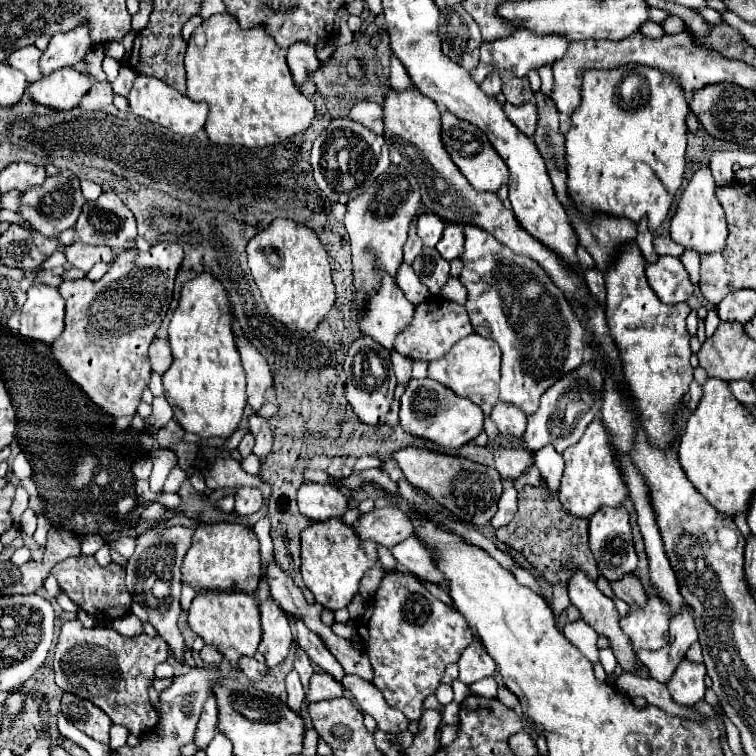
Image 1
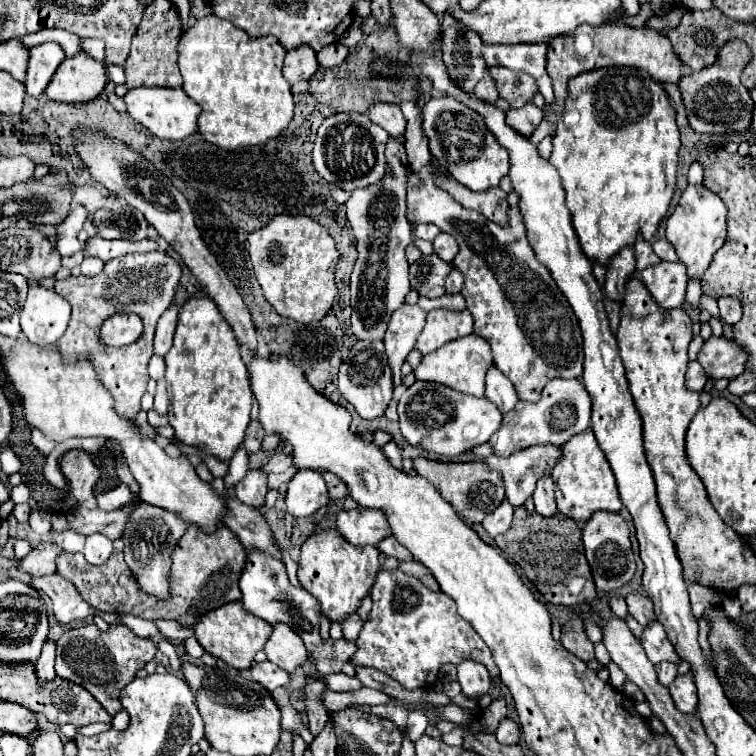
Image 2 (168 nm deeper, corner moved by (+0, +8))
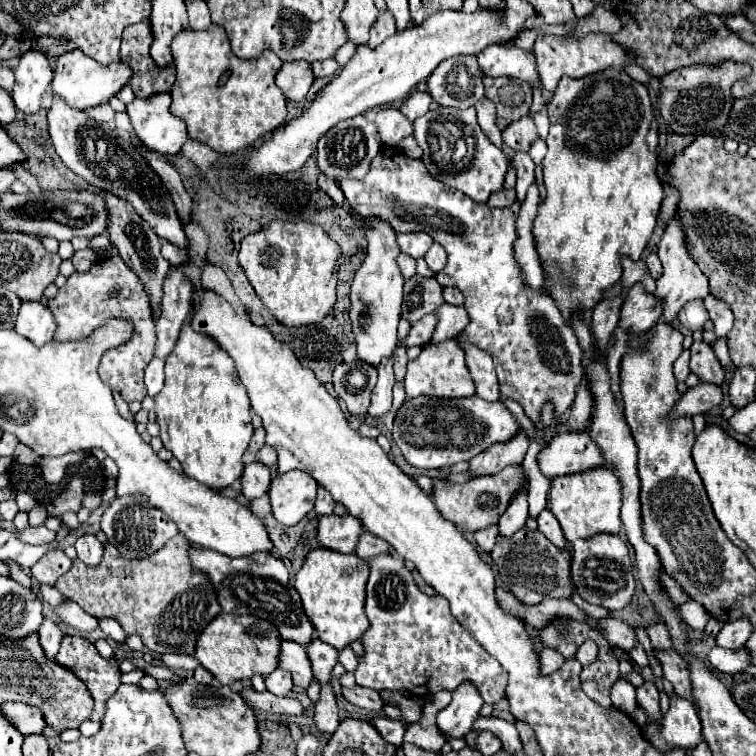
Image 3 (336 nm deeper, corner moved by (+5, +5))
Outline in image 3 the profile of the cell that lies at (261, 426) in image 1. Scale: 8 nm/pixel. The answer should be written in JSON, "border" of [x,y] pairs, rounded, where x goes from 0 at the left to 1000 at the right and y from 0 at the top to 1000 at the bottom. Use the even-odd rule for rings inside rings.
{"border":[[[351,589],[351,591],[340,599],[340,610],[351,612],[353,618],[364,618],[364,615],[366,615],[366,602],[364,602],[364,594],[361,594],[361,591],[356,591],[356,589]]]}

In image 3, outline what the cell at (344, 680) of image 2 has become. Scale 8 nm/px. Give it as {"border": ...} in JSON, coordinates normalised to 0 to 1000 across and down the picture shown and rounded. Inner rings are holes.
{"border":[[[467,909],[467,911],[454,911],[454,922],[467,930],[470,935],[485,938],[488,943],[504,943],[504,938],[509,935],[509,927],[504,925],[501,914],[496,911],[485,911],[485,909]]]}

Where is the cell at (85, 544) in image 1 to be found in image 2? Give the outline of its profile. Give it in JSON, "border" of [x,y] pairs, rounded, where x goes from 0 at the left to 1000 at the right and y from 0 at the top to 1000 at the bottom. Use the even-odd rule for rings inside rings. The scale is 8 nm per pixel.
{"border":[[[69,701],[69,717],[90,730],[108,730],[111,720],[114,720],[114,709],[101,701],[90,701],[90,704]]]}

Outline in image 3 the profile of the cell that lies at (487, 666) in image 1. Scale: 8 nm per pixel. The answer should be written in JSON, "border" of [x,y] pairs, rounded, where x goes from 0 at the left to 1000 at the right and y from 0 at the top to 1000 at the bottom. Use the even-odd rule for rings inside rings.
{"border":[[[610,903],[599,917],[599,927],[578,943],[578,964],[589,975],[615,975],[626,964],[626,954],[634,948],[639,925],[623,903]]]}

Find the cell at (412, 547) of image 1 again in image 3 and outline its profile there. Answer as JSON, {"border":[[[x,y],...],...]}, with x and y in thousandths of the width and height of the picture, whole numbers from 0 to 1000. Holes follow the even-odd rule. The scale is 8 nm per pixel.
{"border":[[[483,702],[483,705],[475,710],[470,734],[475,734],[478,739],[488,739],[491,734],[504,734],[504,731],[512,731],[512,729],[515,729],[515,721],[507,718],[507,713],[501,713],[501,710],[491,708],[488,702]]]}

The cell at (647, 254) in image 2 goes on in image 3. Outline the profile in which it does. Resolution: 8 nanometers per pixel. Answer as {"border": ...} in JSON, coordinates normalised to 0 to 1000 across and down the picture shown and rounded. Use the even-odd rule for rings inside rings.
{"border":[[[824,340],[821,351],[824,351],[824,364],[821,364],[819,374],[824,382],[837,380],[840,374],[848,374],[856,388],[866,385],[866,369],[861,369],[861,364],[853,353],[853,345],[835,345],[835,343]]]}

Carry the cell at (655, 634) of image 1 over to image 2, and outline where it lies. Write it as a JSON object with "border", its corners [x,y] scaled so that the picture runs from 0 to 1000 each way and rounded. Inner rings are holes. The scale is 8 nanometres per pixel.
{"border":[[[865,820],[860,823],[852,836],[849,836],[849,854],[854,860],[854,868],[862,878],[870,878],[873,873],[894,873],[894,878],[899,876],[897,865],[892,865],[892,854],[886,852],[884,841],[881,841],[881,833],[878,828]]]}

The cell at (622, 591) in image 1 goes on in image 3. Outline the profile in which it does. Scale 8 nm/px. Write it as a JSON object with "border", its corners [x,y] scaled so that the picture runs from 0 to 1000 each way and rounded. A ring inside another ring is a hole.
{"border":[[[861,827],[856,832],[856,840],[858,840],[866,861],[890,861],[888,843],[885,843],[885,835],[882,835],[880,827]]]}

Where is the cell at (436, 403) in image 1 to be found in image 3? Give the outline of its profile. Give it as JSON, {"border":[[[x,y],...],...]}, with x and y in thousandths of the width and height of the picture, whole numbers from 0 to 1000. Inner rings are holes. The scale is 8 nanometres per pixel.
{"border":[[[634,522],[620,528],[565,528],[536,530],[520,562],[520,583],[536,610],[552,620],[583,620],[620,610],[655,586],[671,586],[689,570],[684,552],[663,533],[647,533]]]}

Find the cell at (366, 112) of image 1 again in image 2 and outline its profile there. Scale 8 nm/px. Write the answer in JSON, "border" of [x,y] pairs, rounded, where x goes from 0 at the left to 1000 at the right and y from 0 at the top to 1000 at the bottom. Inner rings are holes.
{"border":[[[497,135],[489,140],[487,146],[487,156],[495,164],[503,164],[516,180],[532,180],[537,172],[537,156],[532,153],[529,140],[524,138],[508,138],[508,135]]]}

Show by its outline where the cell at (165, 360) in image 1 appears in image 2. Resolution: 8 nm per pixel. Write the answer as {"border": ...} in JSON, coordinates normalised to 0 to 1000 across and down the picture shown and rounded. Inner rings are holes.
{"border":[[[225,405],[209,423],[204,442],[204,468],[217,471],[228,460],[228,444],[235,426],[235,405]]]}

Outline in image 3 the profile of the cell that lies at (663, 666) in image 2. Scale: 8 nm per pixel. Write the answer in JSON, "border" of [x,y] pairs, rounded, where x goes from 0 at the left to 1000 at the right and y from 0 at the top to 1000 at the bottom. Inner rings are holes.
{"border":[[[853,901],[843,911],[843,930],[845,930],[845,935],[851,935],[851,940],[856,943],[856,948],[861,954],[874,954],[877,951],[877,943],[872,938],[872,911],[864,901]]]}

